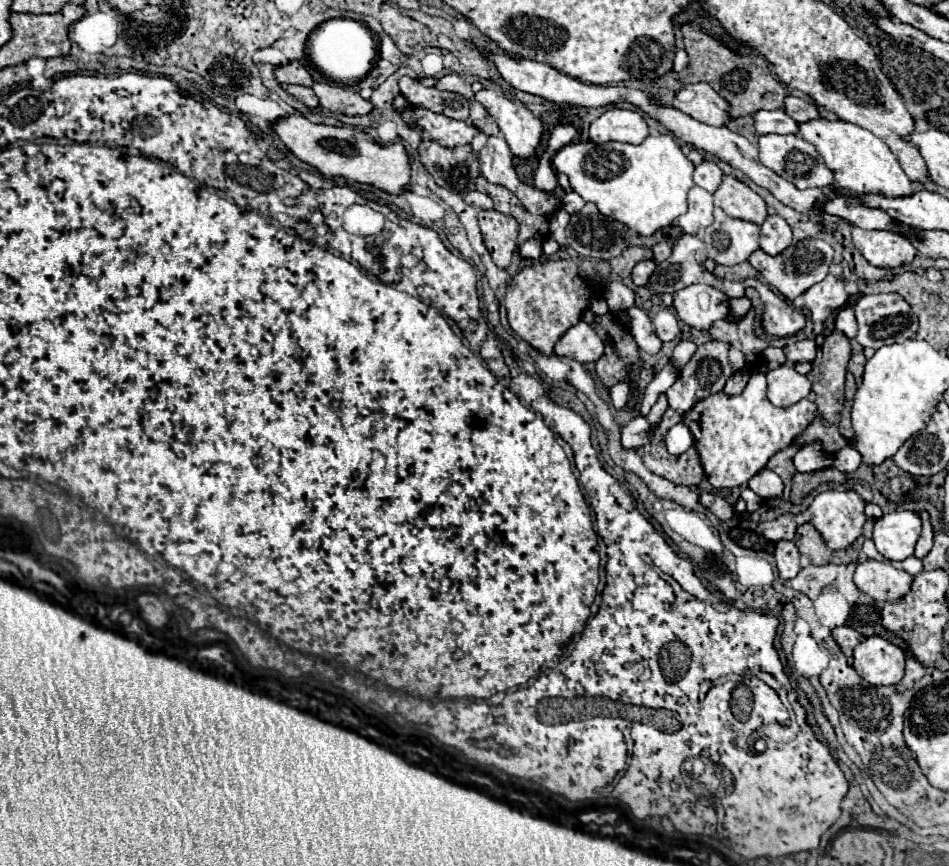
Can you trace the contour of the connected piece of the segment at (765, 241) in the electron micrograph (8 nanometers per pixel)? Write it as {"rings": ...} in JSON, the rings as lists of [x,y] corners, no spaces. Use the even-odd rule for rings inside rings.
{"rings":[[[768,216],[762,224],[762,232],[760,232],[760,248],[766,254],[780,254],[782,250],[786,250],[792,242],[792,230],[788,226],[788,222],[782,216]]]}

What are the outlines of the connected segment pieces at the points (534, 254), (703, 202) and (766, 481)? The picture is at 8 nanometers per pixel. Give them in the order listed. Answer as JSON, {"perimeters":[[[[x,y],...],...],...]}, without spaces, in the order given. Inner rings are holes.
{"perimeters":[[[[526,240],[520,246],[520,254],[524,258],[540,258],[542,256],[542,244],[538,240]]],[[[694,186],[688,192],[688,212],[678,218],[678,224],[686,234],[700,236],[704,232],[704,228],[710,226],[714,220],[712,210],[714,210],[712,194],[702,190],[700,186]]],[[[762,468],[758,474],[754,474],[748,482],[748,488],[756,492],[760,498],[776,498],[782,494],[782,480],[776,472]]]]}

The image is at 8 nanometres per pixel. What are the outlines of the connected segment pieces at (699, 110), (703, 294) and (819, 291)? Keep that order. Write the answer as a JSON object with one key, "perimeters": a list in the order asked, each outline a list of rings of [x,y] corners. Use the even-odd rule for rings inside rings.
{"perimeters":[[[[706,82],[698,84],[684,84],[682,90],[676,94],[672,106],[698,122],[710,126],[728,126],[730,118],[730,104]]],[[[692,284],[674,294],[674,308],[684,324],[696,330],[710,330],[716,320],[728,318],[730,298],[712,286]]],[[[828,274],[822,282],[814,284],[800,296],[802,308],[808,310],[810,320],[814,322],[814,336],[823,332],[826,318],[832,314],[832,310],[842,308],[847,300],[844,282],[832,274]]]]}

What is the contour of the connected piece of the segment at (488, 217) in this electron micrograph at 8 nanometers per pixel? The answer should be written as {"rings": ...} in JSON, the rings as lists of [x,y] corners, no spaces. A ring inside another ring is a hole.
{"rings":[[[480,210],[478,224],[484,234],[484,244],[490,250],[496,266],[508,268],[516,250],[516,238],[520,228],[516,218],[496,210]]]}

